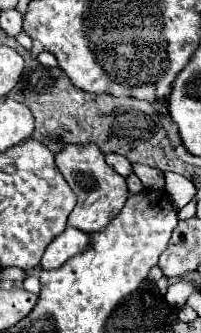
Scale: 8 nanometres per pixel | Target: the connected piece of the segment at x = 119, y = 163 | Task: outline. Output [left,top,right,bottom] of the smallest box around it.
[105,153,133,177]

